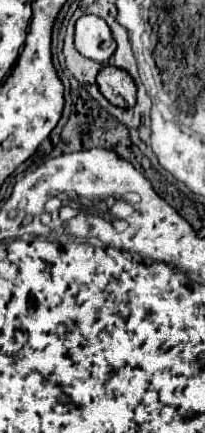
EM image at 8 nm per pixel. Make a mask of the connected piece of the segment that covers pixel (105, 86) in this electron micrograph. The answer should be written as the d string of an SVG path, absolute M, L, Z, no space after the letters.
M104 65L102 71L98 73L98 89L100 93L116 107L132 107L136 103L136 85L132 77L114 67L114 65Z

